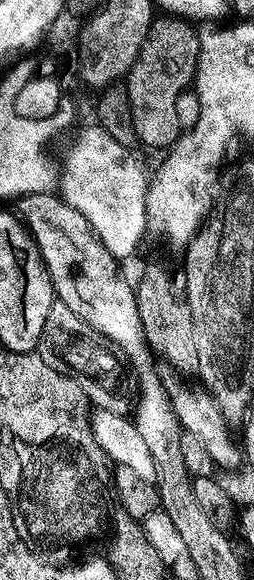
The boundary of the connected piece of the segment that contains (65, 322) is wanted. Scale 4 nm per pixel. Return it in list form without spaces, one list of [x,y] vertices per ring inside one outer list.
[[[55,307],[50,310],[50,317],[46,321],[44,349],[45,345],[45,356],[50,366],[75,381],[91,406],[107,409],[121,417],[135,412],[138,404],[138,378],[131,366],[123,360],[122,349],[116,347],[112,339],[100,335],[71,309]]]

